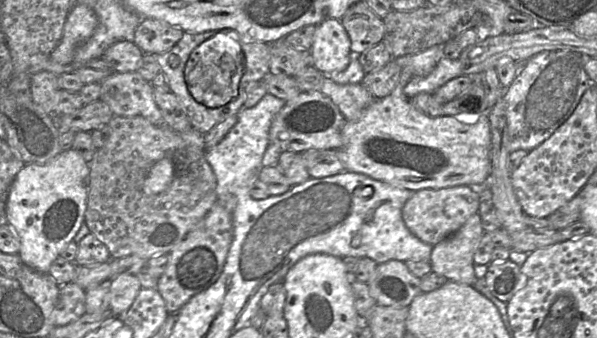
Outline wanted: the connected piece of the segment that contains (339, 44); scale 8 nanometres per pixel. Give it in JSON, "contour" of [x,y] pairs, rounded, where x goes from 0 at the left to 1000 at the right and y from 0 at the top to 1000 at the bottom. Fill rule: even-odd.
{"contour":[[[548,56],[531,74],[518,154],[523,192],[543,222],[576,207],[586,183],[588,121],[571,59]]]}

